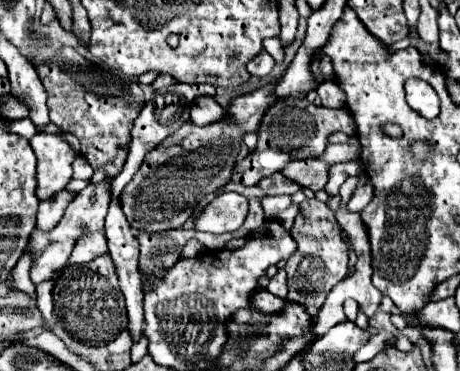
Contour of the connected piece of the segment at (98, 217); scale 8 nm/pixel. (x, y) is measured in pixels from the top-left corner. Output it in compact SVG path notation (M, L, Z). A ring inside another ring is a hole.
M106 178L100 184L88 184L82 194L76 194L76 198L68 204L64 218L56 224L56 228L42 232L34 230L30 234L30 242L26 246L28 254L34 254L34 262L30 268L30 278L34 284L40 284L44 280L50 280L56 270L60 270L66 264L66 258L70 258L70 246L74 246L74 238L82 234L82 230L104 230L104 218L108 214L108 204L112 198L112 178Z

